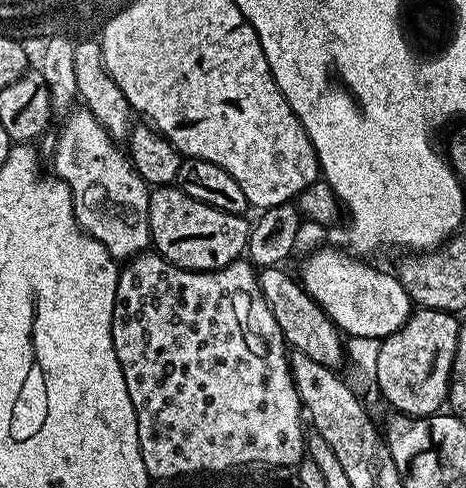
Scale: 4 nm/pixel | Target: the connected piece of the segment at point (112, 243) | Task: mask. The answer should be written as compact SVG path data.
M83 107L74 109L65 116L64 122L66 124L54 147L53 174L68 185L74 198L74 215L78 218L78 224L89 235L96 237L96 241L108 249L115 261L129 261L135 255L143 254L151 246L148 221L151 188L134 171L134 164L130 162L127 152L112 137L108 137L108 133L104 133L104 125L100 125L90 111Z

